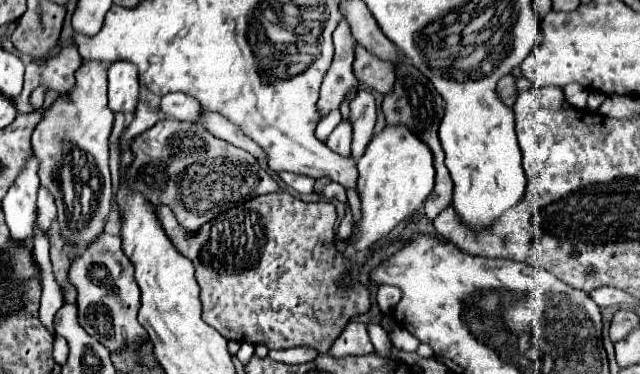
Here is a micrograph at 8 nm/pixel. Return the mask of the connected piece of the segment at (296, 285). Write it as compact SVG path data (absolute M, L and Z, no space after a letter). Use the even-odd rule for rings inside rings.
M289 192L263 194L213 218L195 234L185 232L167 206L155 206L155 214L169 240L195 264L195 278L201 286L203 320L215 326L227 340L247 344L263 342L267 348L309 346L325 354L345 324L353 316L369 310L369 292L357 282L361 264L353 266L353 262L335 248L337 212L329 202L303 202ZM347 268L355 280L351 292L343 292L337 284L341 272Z

